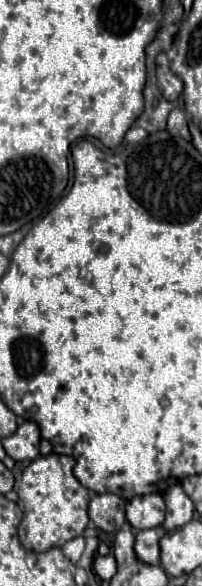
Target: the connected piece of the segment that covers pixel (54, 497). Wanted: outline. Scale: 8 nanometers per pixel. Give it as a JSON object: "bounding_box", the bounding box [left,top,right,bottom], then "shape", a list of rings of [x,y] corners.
{"bounding_box":[17,455,89,551],"shape":[[[39,455],[23,471],[17,490],[17,505],[22,511],[22,520],[17,528],[19,540],[31,551],[47,551],[51,547],[63,547],[67,541],[83,535],[89,517],[89,493],[73,475],[75,459],[69,455]]]}

